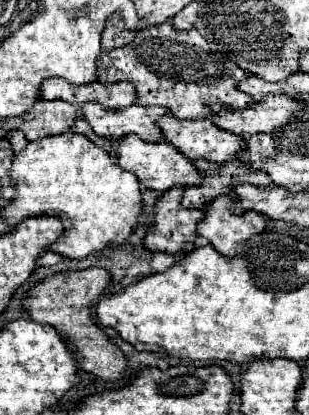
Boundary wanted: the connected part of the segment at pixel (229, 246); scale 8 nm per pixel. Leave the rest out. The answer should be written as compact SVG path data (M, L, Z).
M235 197L215 199L207 211L205 219L199 223L199 235L205 237L219 253L235 255L235 249L249 241L253 235L267 231L268 218L259 213L233 213Z

